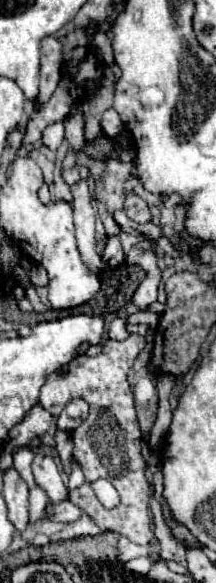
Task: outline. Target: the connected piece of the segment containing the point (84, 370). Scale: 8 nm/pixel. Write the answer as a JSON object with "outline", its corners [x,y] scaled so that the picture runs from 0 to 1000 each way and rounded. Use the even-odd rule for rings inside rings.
{"outline":[[[602,575],[574,585],[491,585],[463,609],[361,612],[315,623],[315,633],[287,633],[287,640],[259,640],[259,647],[222,647],[181,676],[181,693],[245,714],[278,710],[306,693],[352,681],[380,681],[417,695],[407,719],[333,739],[333,780],[370,794],[398,828],[361,839],[333,839],[315,856],[370,866],[454,904],[574,918],[611,931],[694,931],[694,925],[713,921],[685,890],[694,828],[676,822],[676,794],[648,767],[657,739],[630,719],[611,664],[593,657],[602,630],[620,626],[667,592],[676,581],[657,575]],[[454,818],[509,822],[556,842],[565,863],[546,873],[481,873],[444,856],[417,828]]]}

